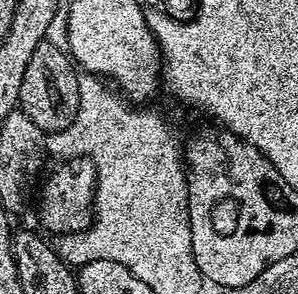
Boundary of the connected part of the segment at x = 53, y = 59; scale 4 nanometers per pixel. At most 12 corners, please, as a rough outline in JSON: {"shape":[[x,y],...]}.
{"shape":[[38,48],[23,75],[20,110],[46,134],[78,112],[76,64]]}

